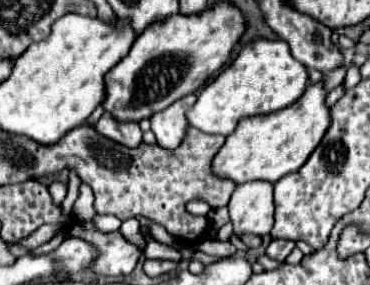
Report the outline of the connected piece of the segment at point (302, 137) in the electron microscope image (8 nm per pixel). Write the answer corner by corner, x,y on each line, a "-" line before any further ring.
323,79
319,83
309,83
305,93
293,105
269,113
269,115
253,115
239,121
237,129
227,137
225,145
213,159
213,169
219,177
231,177
237,185
247,181
279,181
287,173
295,173
321,143
323,135
331,125
331,113
325,105
325,85

